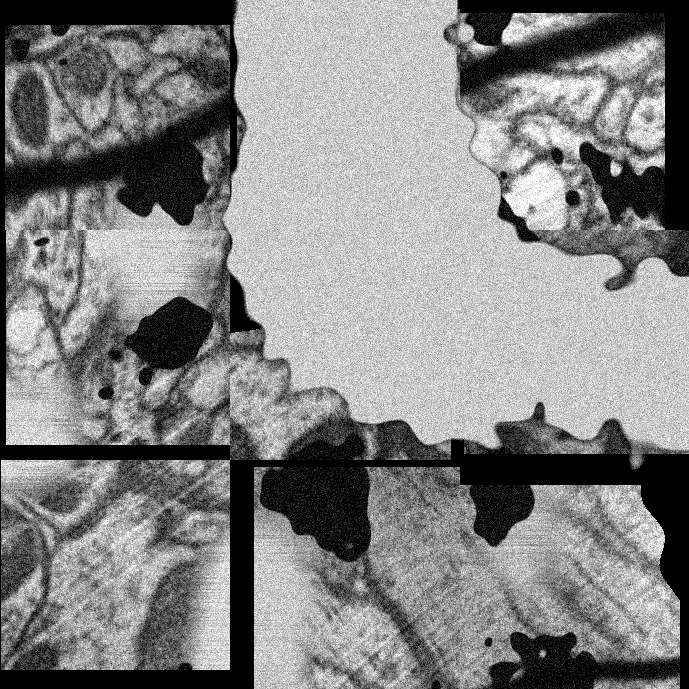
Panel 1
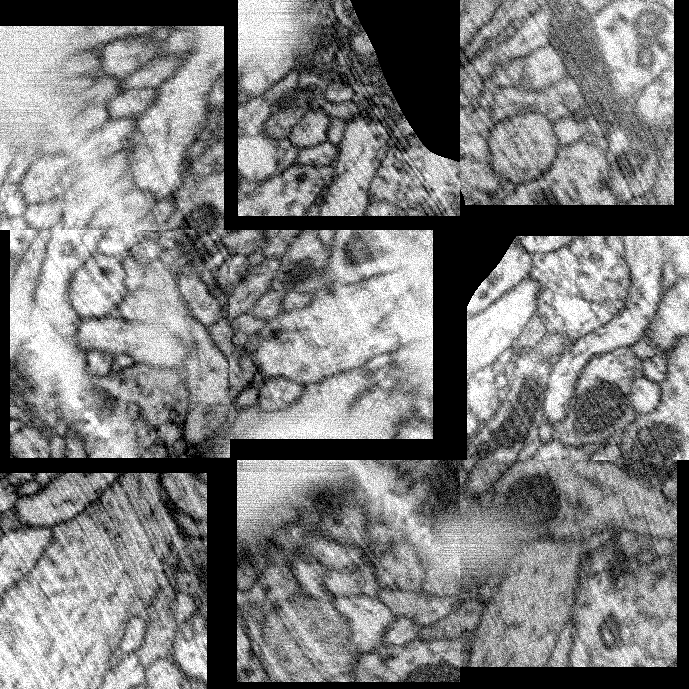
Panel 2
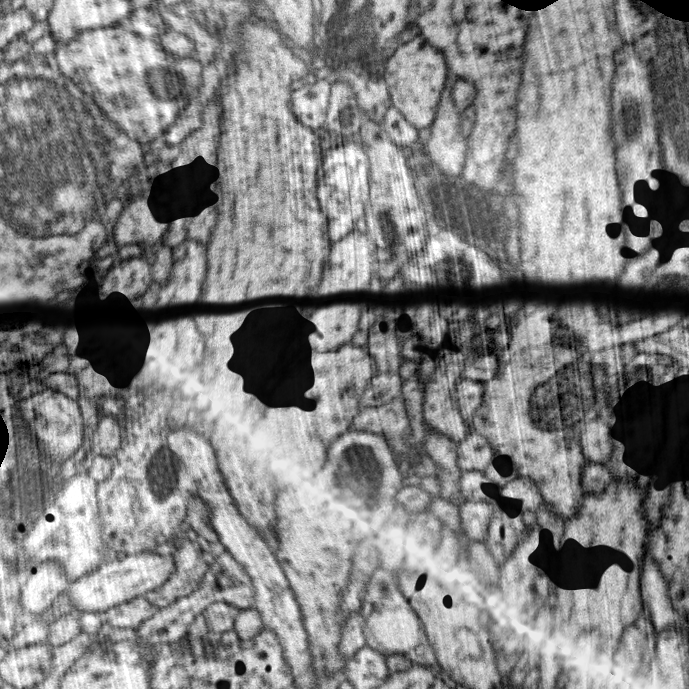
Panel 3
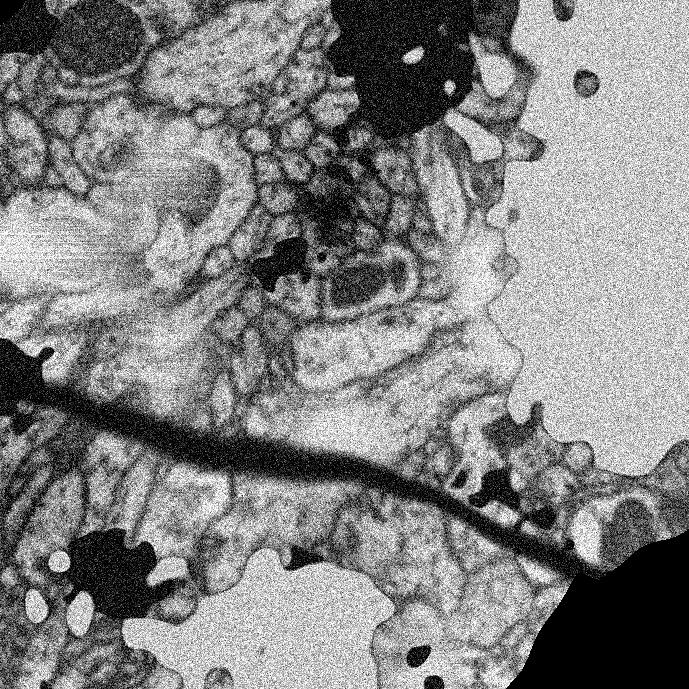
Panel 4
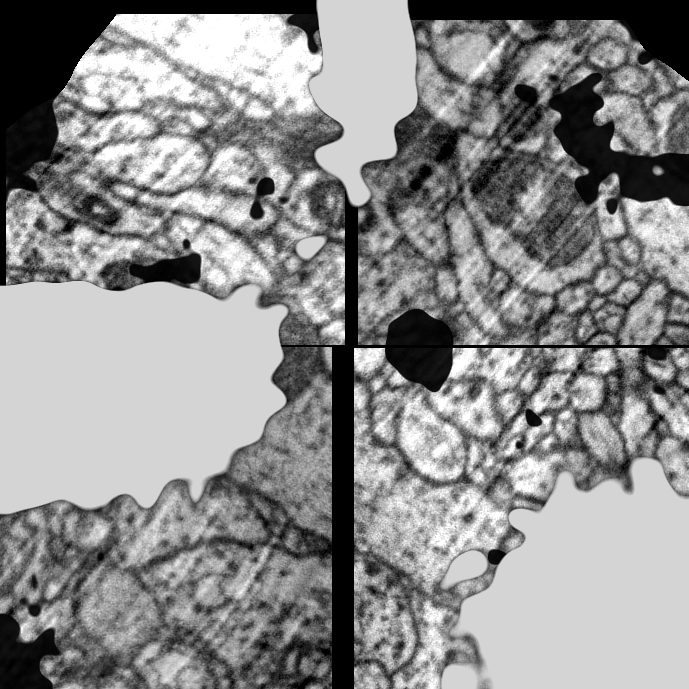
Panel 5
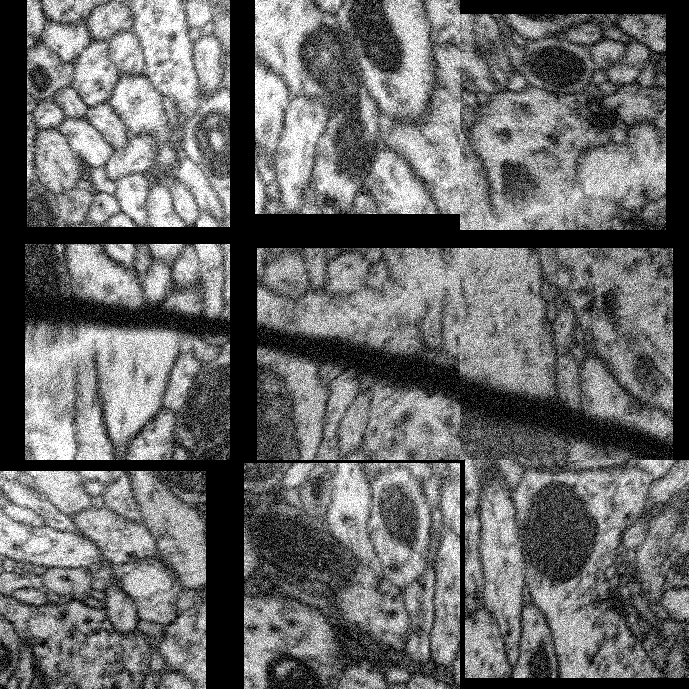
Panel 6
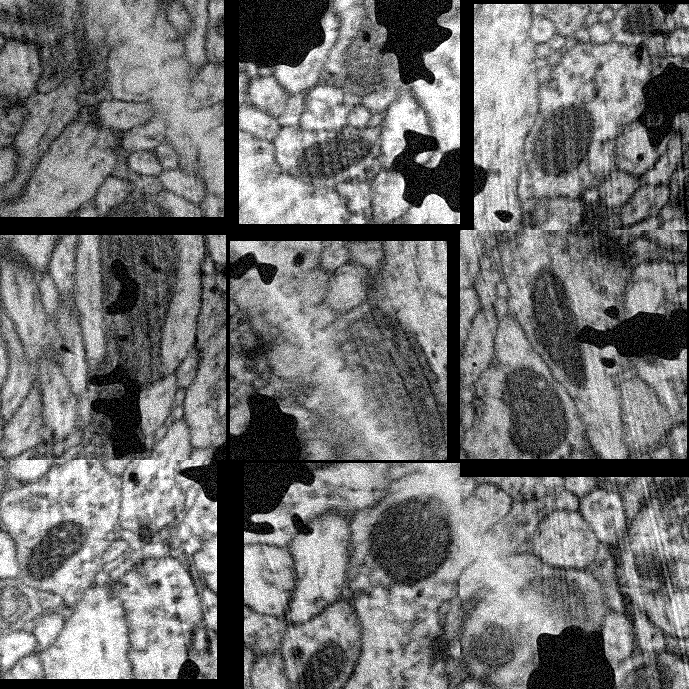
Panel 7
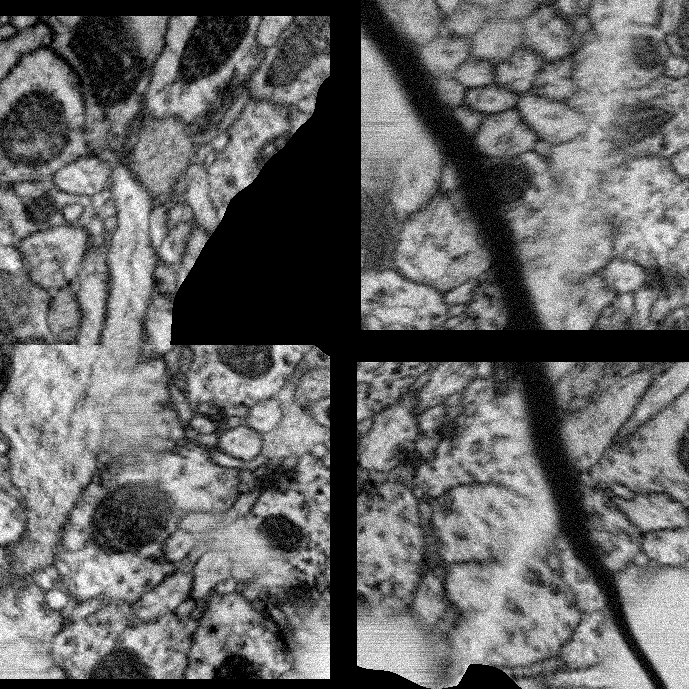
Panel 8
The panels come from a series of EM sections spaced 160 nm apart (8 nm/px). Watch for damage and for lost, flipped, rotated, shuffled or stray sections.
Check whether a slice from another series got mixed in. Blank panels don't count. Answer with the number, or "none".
1

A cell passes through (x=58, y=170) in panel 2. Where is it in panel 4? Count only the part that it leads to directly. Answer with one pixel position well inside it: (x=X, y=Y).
(x=295, y=134)

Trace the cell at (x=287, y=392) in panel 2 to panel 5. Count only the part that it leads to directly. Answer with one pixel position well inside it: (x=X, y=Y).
(x=368, y=353)

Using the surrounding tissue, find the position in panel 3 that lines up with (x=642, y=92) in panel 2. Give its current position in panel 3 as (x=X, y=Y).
(x=364, y=190)

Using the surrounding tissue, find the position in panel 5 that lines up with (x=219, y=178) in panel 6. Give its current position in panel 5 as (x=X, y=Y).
(x=670, y=386)

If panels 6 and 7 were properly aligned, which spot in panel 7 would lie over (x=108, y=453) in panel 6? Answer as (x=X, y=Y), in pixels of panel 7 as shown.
(x=33, y=203)

